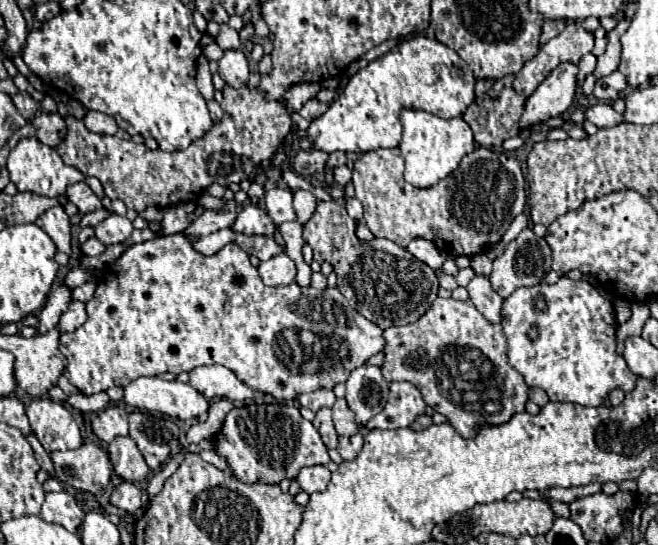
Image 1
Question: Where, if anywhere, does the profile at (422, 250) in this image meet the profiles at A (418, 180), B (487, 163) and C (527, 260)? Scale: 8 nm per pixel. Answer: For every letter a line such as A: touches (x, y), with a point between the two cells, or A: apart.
A: apart
B: touches (430, 242)
C: apart

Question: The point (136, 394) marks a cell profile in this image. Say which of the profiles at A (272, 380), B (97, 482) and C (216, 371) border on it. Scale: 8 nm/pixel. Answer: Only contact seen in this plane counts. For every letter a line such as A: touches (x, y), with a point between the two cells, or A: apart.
A: touches (141, 376)
B: apart
C: touches (199, 392)

